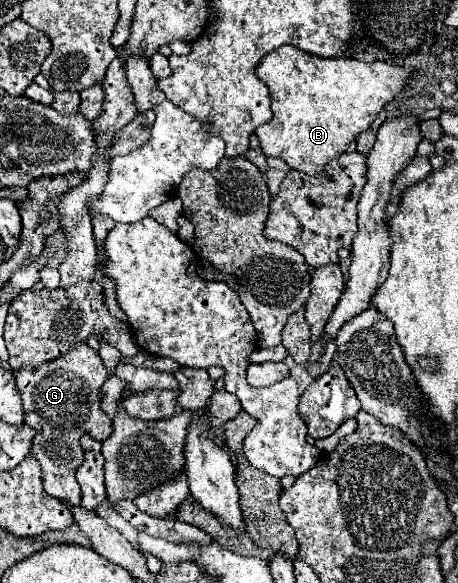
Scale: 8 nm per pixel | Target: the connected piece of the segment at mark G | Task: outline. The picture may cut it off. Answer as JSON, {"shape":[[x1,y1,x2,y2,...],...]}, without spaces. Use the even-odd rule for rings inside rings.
{"shape":[[85,342,75,344,71,352,59,356,59,360,51,360,51,364,19,368,17,372,25,424,31,424,37,432,31,454,41,464,45,492,67,506,81,506,81,490,75,472,83,464,85,450,79,440,87,434,103,442,111,434,111,418,101,410,101,386,107,376,109,370,103,366,103,360]]}

